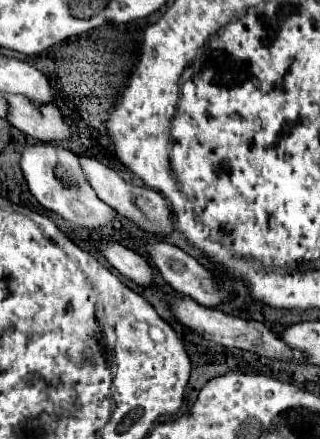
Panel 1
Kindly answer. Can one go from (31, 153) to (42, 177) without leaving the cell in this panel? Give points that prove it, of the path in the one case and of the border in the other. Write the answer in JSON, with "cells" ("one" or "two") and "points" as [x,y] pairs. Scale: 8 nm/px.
{"cells":"one","points":[[38,166]]}

